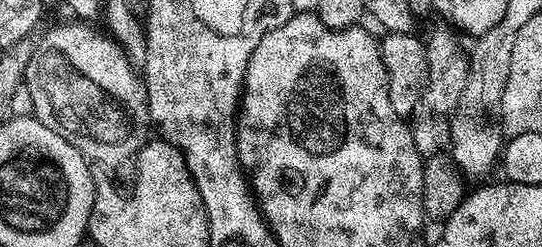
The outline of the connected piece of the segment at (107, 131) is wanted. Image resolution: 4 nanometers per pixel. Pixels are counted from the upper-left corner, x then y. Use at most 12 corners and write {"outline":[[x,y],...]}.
{"outline":[[92,23],[45,32],[32,115],[90,161],[138,155],[144,79]]}

